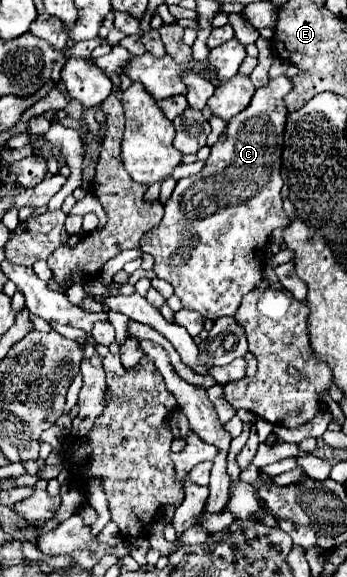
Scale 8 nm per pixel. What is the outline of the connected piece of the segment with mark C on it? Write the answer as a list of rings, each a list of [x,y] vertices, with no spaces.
[[[282,75],[270,79],[268,85],[256,89],[250,105],[238,113],[226,125],[224,133],[212,145],[212,153],[206,165],[194,177],[180,179],[172,197],[166,201],[166,213],[158,227],[144,233],[140,239],[140,249],[154,257],[156,277],[168,281],[174,287],[174,295],[180,297],[184,309],[200,311],[204,319],[232,317],[244,297],[262,279],[264,269],[264,249],[268,245],[270,233],[276,227],[286,227],[288,217],[282,207],[282,177],[280,177],[280,157],[282,157],[282,129],[286,121],[284,95],[292,89],[290,77]]]

